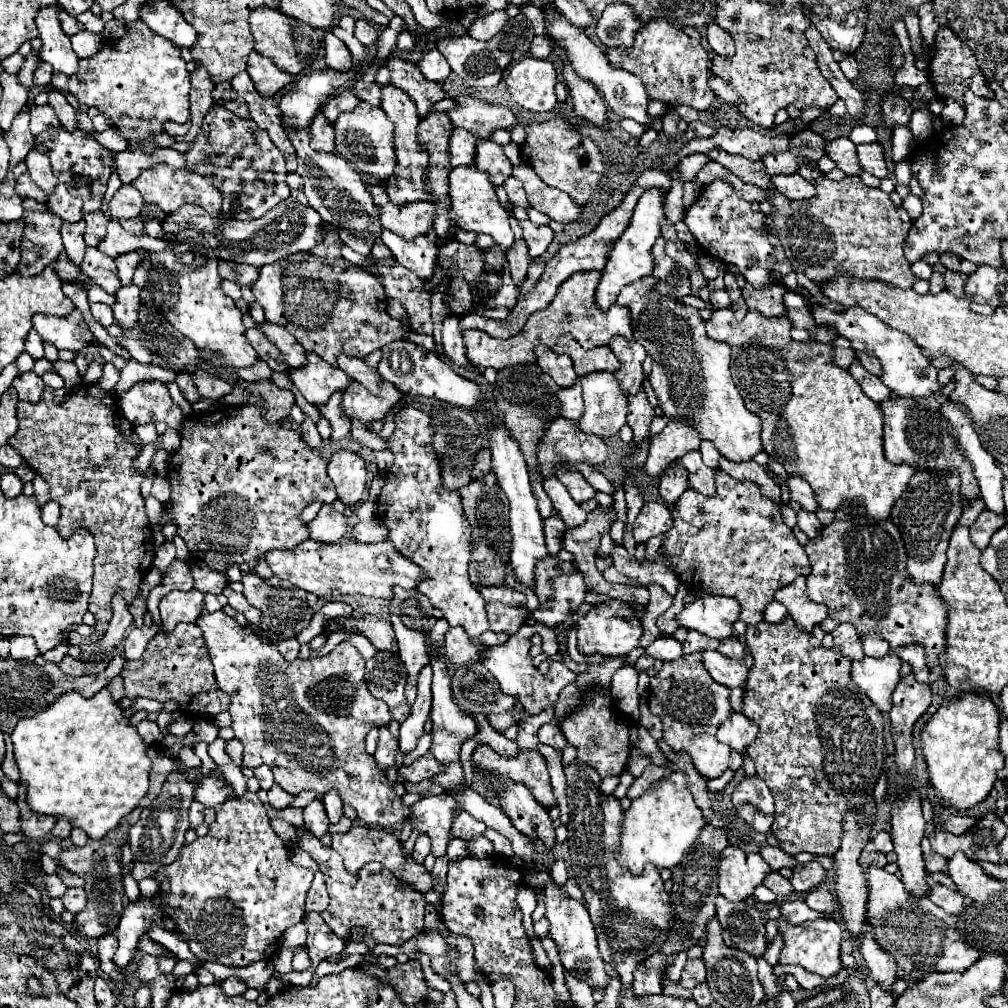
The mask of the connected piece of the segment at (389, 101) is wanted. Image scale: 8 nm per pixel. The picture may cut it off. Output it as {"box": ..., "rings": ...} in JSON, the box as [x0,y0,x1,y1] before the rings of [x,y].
{"box":[381,86,435,204],"rings":[[[383,86],[383,96],[381,96],[381,108],[389,116],[389,120],[395,124],[395,154],[397,154],[397,168],[387,180],[385,188],[389,194],[389,200],[395,204],[411,204],[411,202],[433,202],[435,196],[423,188],[423,172],[427,172],[427,152],[419,148],[419,138],[415,136],[417,126],[419,126],[419,116],[413,100],[401,92],[395,86]]]}

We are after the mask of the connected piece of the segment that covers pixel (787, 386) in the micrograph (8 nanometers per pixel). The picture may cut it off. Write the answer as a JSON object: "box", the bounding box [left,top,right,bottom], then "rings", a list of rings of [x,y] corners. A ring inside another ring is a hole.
{"box":[705,282,915,520],"rings":[[[777,282],[769,284],[769,288],[753,288],[751,284],[745,284],[743,296],[747,306],[753,310],[749,310],[743,320],[735,320],[731,308],[715,310],[705,322],[707,336],[713,340],[723,340],[731,346],[731,376],[747,410],[763,420],[763,450],[775,462],[783,464],[789,476],[801,476],[807,480],[823,510],[837,512],[845,506],[845,512],[853,514],[853,508],[863,508],[861,516],[887,520],[895,500],[901,498],[915,470],[907,464],[887,462],[883,452],[883,412],[865,396],[859,382],[851,378],[847,370],[835,366],[833,346],[823,342],[797,342],[789,336],[791,320],[783,316],[787,314],[787,306],[783,304],[785,292],[787,288]]]}

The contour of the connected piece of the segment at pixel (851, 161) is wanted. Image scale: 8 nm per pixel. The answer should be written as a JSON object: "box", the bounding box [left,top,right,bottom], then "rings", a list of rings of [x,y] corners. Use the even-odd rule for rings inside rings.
{"box":[825,138,861,176],"rings":[[[837,138],[825,146],[827,156],[847,174],[847,176],[859,176],[861,166],[857,160],[857,146],[849,138]]]}

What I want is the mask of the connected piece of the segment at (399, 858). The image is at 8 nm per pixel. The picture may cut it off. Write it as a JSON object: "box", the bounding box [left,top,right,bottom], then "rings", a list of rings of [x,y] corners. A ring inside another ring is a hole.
{"box":[331,826,435,894],"rings":[[[353,826],[353,828],[351,828],[349,832],[345,832],[345,834],[333,834],[331,848],[337,850],[337,852],[343,856],[345,868],[347,868],[347,872],[351,872],[351,874],[357,874],[365,864],[377,860],[377,862],[381,862],[387,870],[391,870],[397,878],[405,880],[411,888],[419,890],[421,894],[433,890],[433,884],[435,884],[433,874],[427,872],[425,866],[415,864],[413,856],[407,856],[407,854],[405,854],[403,842],[401,842],[391,830],[385,830],[385,828],[369,828],[369,826]]]}

